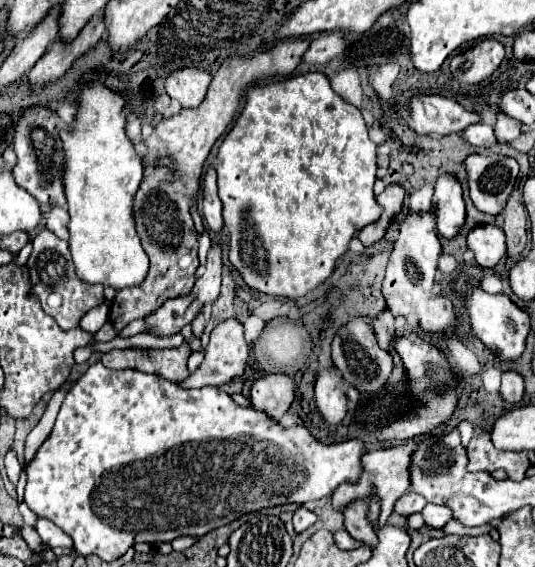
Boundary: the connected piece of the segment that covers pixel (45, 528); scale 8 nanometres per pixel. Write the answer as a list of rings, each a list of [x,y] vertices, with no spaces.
[[[39,518],[35,528],[37,528],[37,534],[41,536],[41,540],[43,540],[45,546],[49,546],[49,548],[59,548],[59,546],[61,548],[73,548],[71,538],[59,526],[55,526],[51,520]]]

